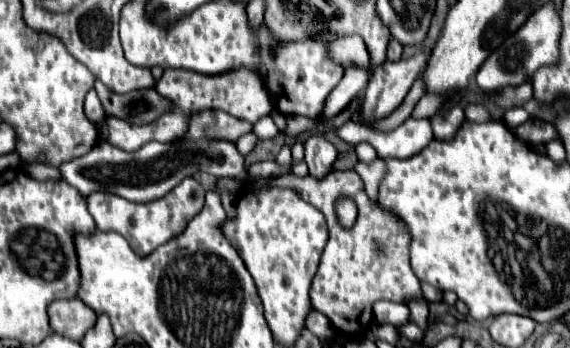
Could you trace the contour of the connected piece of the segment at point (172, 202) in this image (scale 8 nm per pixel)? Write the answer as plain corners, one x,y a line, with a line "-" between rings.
185,179
179,183
179,187
169,191
163,199
157,199
151,203
131,203
111,193
91,193
87,197
87,203
89,203
89,213
93,215
97,229
117,231
131,243
137,255
149,255
159,245
167,243
169,239
185,231
187,223
201,211
205,203
205,191
195,179

